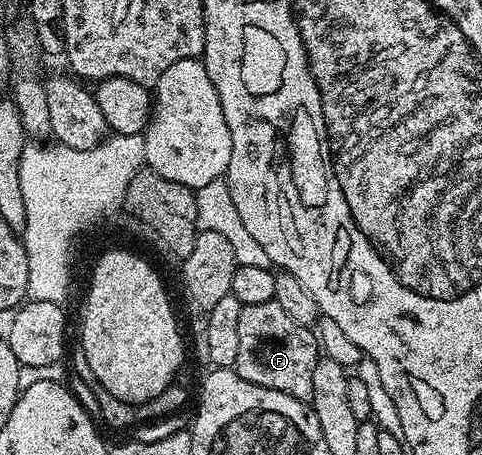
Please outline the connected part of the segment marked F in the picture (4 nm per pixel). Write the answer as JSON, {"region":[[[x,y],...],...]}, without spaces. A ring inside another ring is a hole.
{"region":[[[275,300],[243,306],[241,320],[237,322],[235,372],[241,375],[241,379],[249,379],[249,383],[310,402],[313,395],[313,367],[317,367],[321,350],[318,339],[309,330],[306,324],[290,318]]]}

